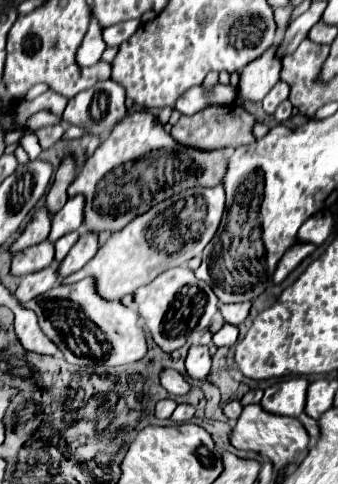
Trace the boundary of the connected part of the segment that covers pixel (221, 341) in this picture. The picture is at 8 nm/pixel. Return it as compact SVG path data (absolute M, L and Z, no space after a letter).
M224 325L218 333L214 333L214 345L216 347L232 347L238 341L238 327Z

